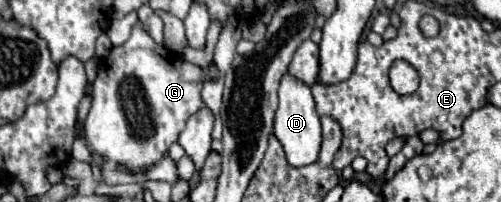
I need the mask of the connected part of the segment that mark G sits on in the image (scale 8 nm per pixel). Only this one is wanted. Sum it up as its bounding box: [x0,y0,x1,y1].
[84,22,218,170]

